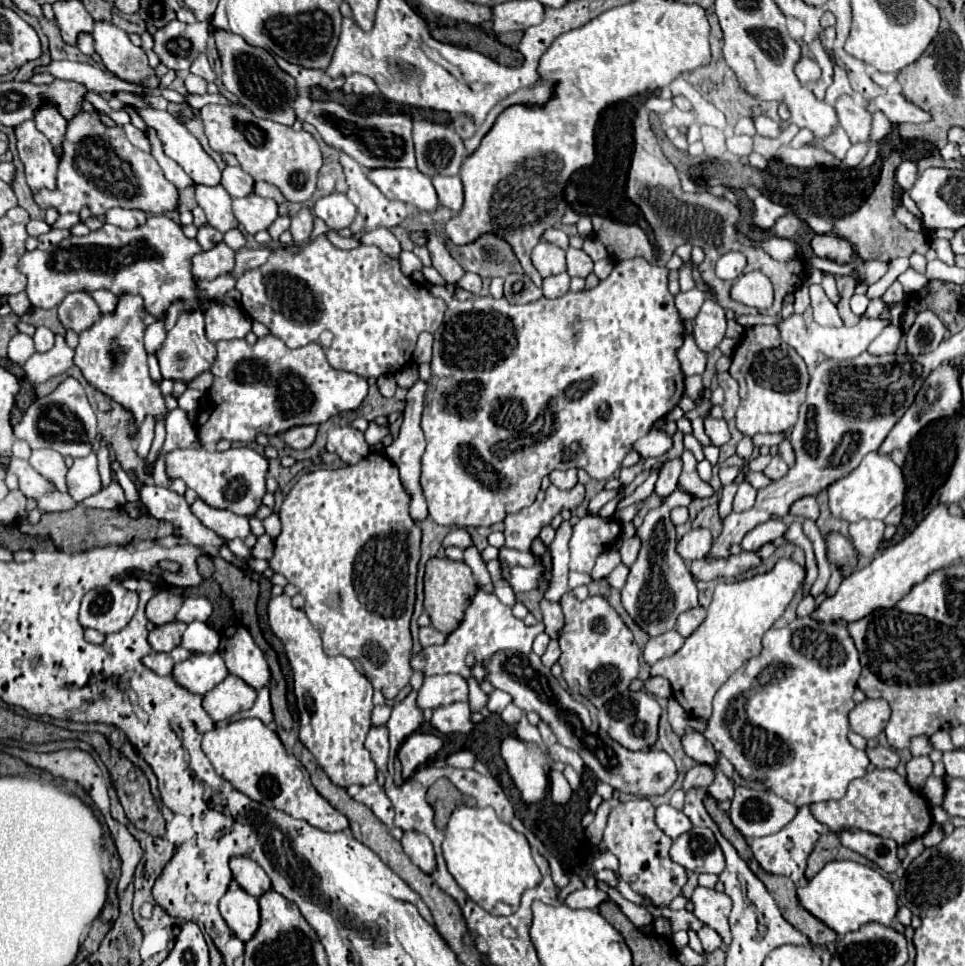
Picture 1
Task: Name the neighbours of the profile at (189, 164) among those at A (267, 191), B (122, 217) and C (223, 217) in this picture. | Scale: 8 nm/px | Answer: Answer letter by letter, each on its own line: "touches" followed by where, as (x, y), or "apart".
A: apart
B: apart
C: touches (207, 185)

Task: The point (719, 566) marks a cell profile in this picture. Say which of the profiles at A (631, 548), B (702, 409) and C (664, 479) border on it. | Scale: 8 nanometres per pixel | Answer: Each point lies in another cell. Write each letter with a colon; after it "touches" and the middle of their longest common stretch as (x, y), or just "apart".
A: apart
B: apart
C: apart

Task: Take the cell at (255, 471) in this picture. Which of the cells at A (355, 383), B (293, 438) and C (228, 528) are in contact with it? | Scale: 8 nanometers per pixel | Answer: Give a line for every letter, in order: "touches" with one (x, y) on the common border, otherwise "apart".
A: touches (205, 445)
B: apart
C: touches (222, 508)

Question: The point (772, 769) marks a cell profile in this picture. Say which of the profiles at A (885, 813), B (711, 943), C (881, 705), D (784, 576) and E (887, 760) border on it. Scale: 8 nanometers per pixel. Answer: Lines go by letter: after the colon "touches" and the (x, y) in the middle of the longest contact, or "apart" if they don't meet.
A: touches (840, 797)
B: apart
C: touches (848, 717)
D: touches (727, 680)
E: touches (867, 756)

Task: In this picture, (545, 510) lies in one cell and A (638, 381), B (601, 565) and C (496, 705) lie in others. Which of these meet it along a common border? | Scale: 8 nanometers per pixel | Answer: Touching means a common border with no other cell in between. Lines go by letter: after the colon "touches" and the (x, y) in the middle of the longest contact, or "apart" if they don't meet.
A: touches (519, 510)
B: apart
C: apart

